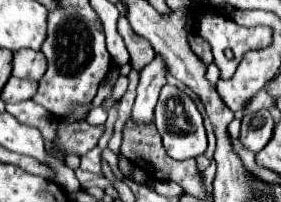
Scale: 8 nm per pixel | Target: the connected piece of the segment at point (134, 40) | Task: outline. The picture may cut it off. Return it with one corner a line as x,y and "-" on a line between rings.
119,17
119,35
123,37
127,51
131,55
131,65
133,69
141,71
141,67
145,67
145,63
151,63
155,59
155,51
153,47
149,47
149,43
145,43
145,39
141,39
131,27
129,21
123,17

